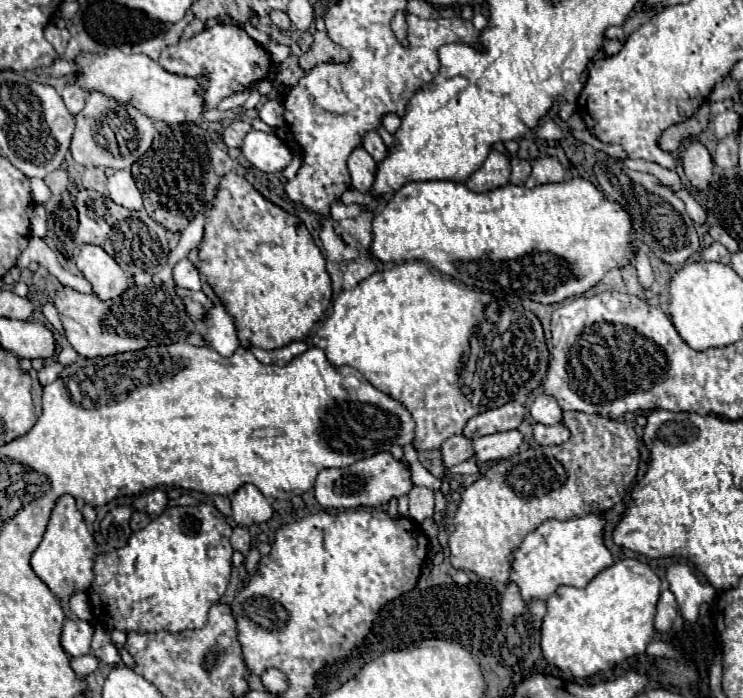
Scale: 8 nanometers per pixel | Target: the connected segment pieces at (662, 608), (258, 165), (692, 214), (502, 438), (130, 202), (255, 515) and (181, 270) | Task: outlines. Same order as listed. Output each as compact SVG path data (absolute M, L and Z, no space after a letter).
M662 593L658 601L658 613L656 613L656 629L660 633L668 631L672 627L672 621L678 617L678 603L672 593Z
M250 131L244 137L240 151L254 169L260 169L264 173L278 173L292 159L286 143L276 135L264 131Z
M682 187L682 189L678 189L678 191L672 191L676 197L680 197L682 201L684 201L684 205L686 205L686 213L688 213L688 217L694 221L694 223L698 223L698 225L702 225L704 221L706 221L706 211L704 211L704 207Z
M504 431L504 433L474 439L472 449L478 461L496 461L514 455L520 443L522 443L522 435L518 431Z
M128 169L114 171L114 175L108 177L108 191L110 199L126 209L142 209L142 195L134 183L134 177Z
M244 485L236 491L232 499L234 521L240 525L264 523L272 517L272 507L256 485Z
M182 259L182 261L176 263L176 267L174 267L174 283L176 283L176 287L190 289L190 291L200 291L202 289L200 273L188 259Z

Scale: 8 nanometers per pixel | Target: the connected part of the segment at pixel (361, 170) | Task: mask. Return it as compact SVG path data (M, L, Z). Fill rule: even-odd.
M356 147L348 157L348 173L350 173L354 189L368 191L374 183L376 163L362 147Z

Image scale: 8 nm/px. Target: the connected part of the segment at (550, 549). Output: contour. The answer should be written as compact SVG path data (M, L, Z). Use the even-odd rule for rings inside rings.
M600 511L566 521L544 521L514 551L510 581L518 583L524 599L548 599L560 585L586 587L596 573L614 563L612 553L604 545L604 525L606 519Z

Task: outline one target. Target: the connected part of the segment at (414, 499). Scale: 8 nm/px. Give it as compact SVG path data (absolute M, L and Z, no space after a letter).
M412 487L408 493L410 497L410 511L408 517L414 521L424 521L426 517L434 515L434 491L428 487Z

